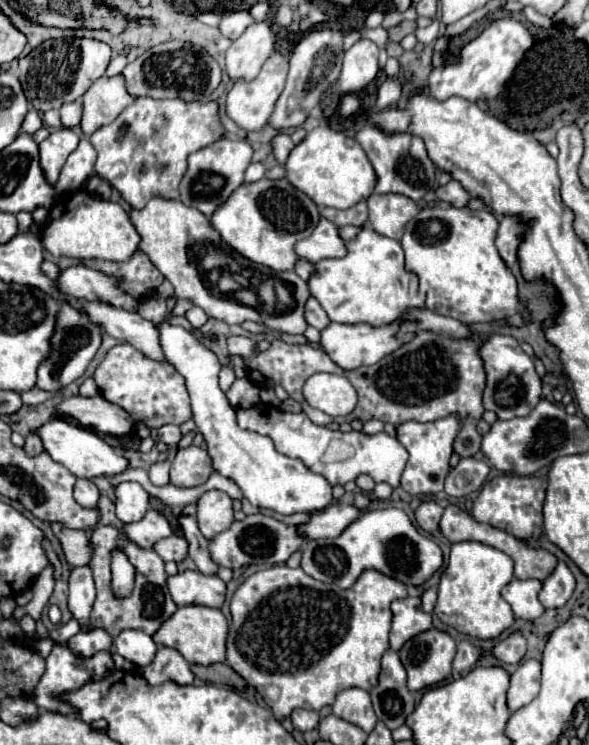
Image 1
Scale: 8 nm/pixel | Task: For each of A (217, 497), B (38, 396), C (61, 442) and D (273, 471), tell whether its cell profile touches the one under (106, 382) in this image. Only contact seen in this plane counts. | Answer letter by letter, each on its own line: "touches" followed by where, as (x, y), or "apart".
A: apart
B: apart
C: apart
D: touches (184, 383)

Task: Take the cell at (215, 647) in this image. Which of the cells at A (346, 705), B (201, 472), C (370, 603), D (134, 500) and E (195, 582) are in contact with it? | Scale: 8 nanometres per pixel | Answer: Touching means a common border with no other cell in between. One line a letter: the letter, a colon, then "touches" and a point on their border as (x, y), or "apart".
A: apart
B: apart
C: touches (225, 642)
D: apart
E: touches (199, 604)

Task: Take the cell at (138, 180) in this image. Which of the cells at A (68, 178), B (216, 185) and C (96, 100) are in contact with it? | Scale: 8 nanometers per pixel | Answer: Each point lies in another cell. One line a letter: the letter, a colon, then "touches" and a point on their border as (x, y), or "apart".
A: touches (96, 153)
B: touches (187, 163)
C: touches (112, 120)

